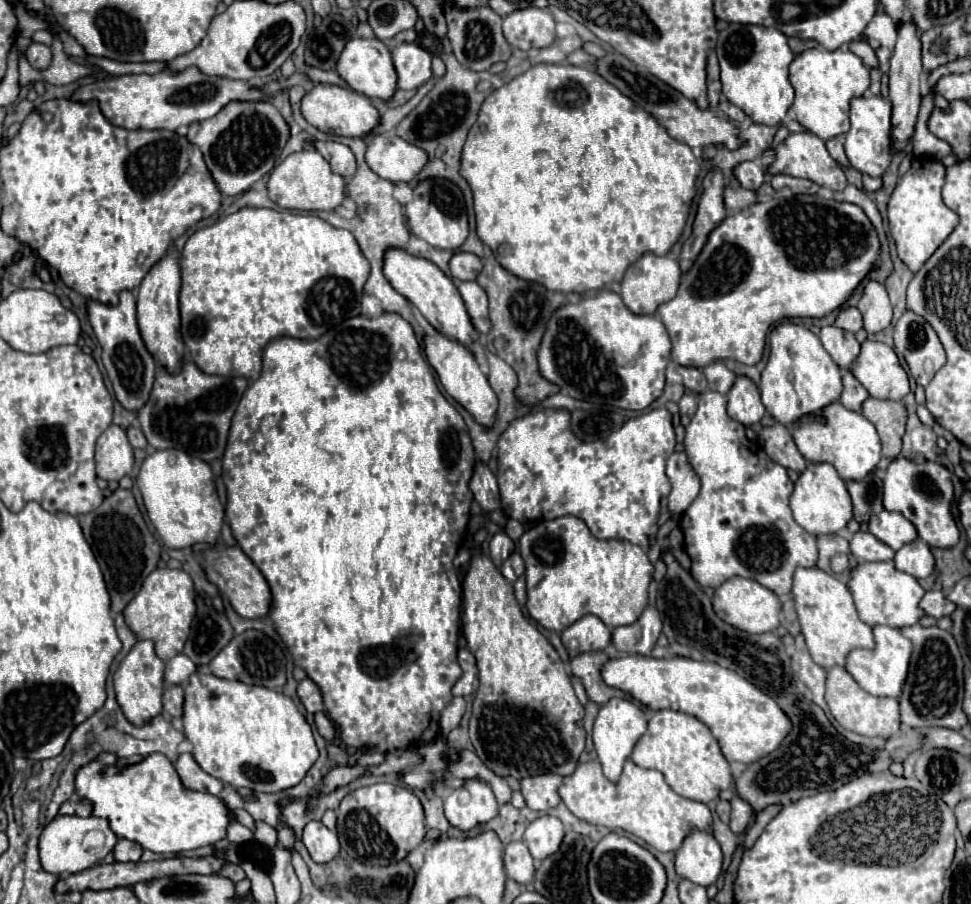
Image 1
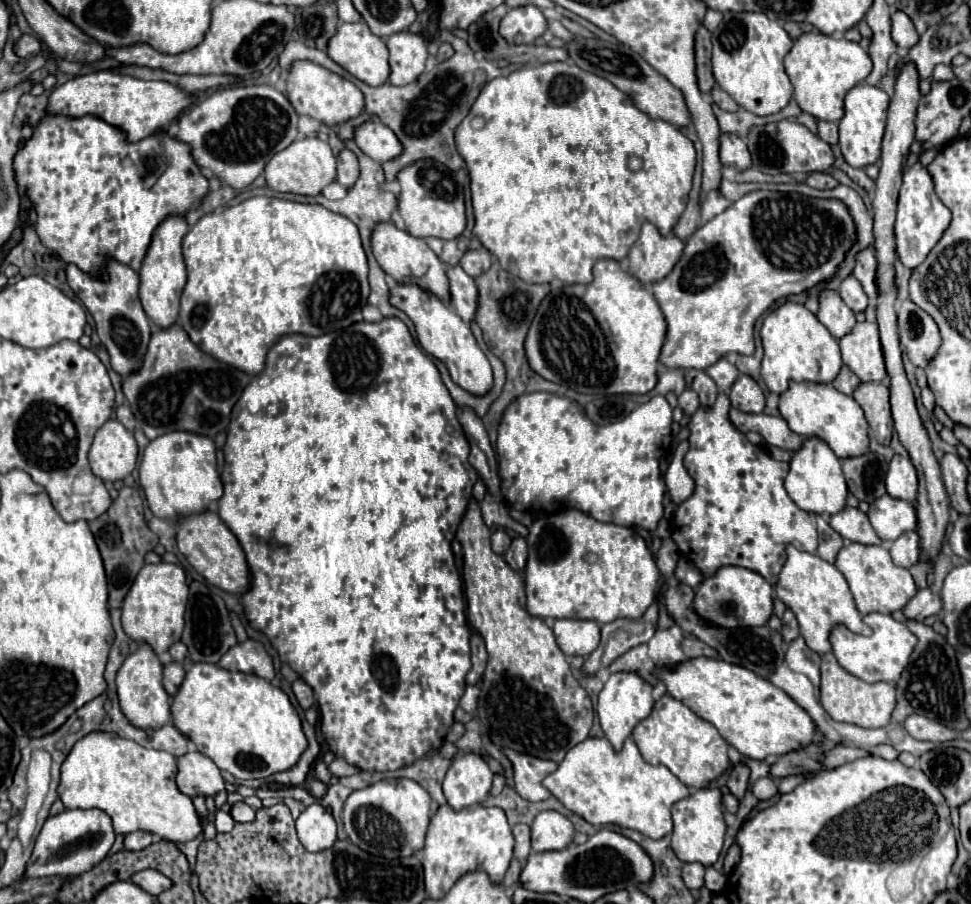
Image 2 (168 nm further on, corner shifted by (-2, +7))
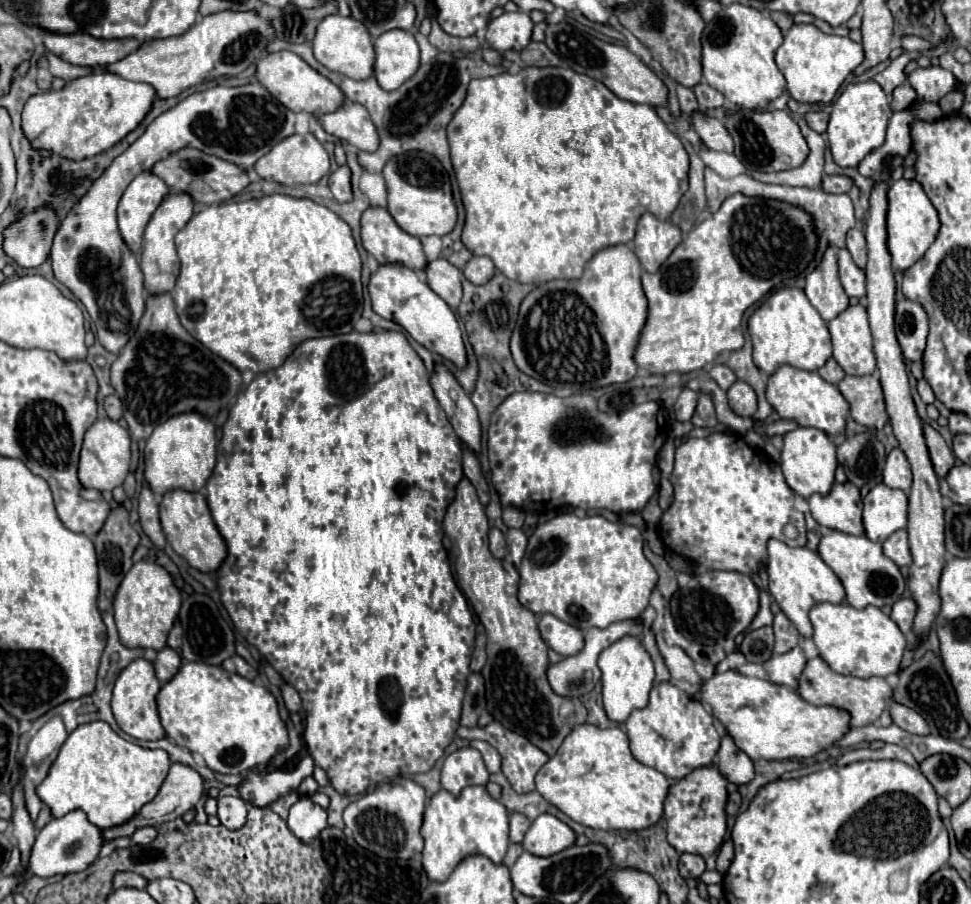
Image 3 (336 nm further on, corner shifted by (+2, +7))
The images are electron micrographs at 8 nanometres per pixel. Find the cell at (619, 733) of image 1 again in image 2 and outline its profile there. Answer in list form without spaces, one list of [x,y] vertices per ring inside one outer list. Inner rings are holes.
[[[613,673],[603,691],[599,693],[599,703],[597,703],[597,715],[601,721],[601,729],[609,743],[613,745],[615,751],[623,749],[625,739],[631,735],[635,725],[643,721],[653,709],[653,699],[651,699],[651,685],[639,679],[635,673]]]

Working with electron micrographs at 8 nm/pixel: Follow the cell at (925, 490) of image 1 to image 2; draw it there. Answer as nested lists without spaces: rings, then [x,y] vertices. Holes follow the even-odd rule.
[[[895,455],[889,463],[887,471],[887,493],[895,499],[903,499],[909,503],[917,501],[917,471],[911,465],[909,457]]]

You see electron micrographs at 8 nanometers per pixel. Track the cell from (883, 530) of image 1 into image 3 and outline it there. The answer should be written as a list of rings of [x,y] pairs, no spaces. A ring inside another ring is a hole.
[[[879,483],[867,493],[863,505],[863,527],[871,541],[883,543],[891,533],[907,527],[905,491]]]

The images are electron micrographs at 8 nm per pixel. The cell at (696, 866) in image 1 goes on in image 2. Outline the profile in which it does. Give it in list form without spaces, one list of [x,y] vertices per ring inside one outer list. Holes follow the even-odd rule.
[[[717,787],[707,789],[693,789],[691,795],[683,801],[677,801],[673,805],[673,835],[671,835],[671,847],[675,855],[683,863],[701,863],[703,867],[711,867],[724,845],[725,821],[721,811],[721,791]]]

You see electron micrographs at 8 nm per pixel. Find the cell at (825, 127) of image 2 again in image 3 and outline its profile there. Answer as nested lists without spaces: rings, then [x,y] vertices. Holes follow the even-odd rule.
[[[809,111],[809,113],[805,113],[805,121],[807,121],[807,125],[809,125],[813,131],[825,133],[829,115],[827,115],[825,111]]]

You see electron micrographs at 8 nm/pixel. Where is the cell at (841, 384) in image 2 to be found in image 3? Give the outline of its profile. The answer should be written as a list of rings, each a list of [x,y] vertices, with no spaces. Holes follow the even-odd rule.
[[[829,359],[817,373],[819,373],[825,381],[829,381],[829,383],[833,383],[833,385],[837,385],[837,383],[845,377],[843,369],[839,367],[839,363],[837,363],[835,359]]]

